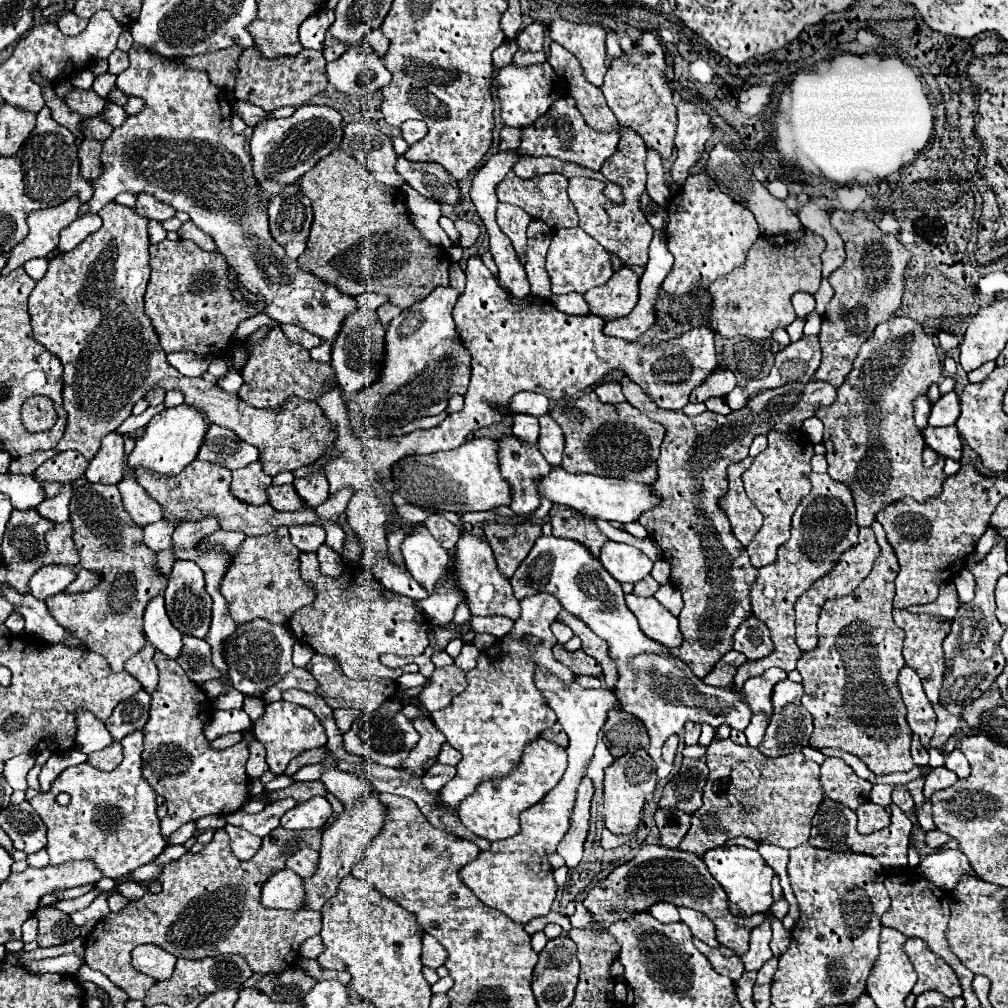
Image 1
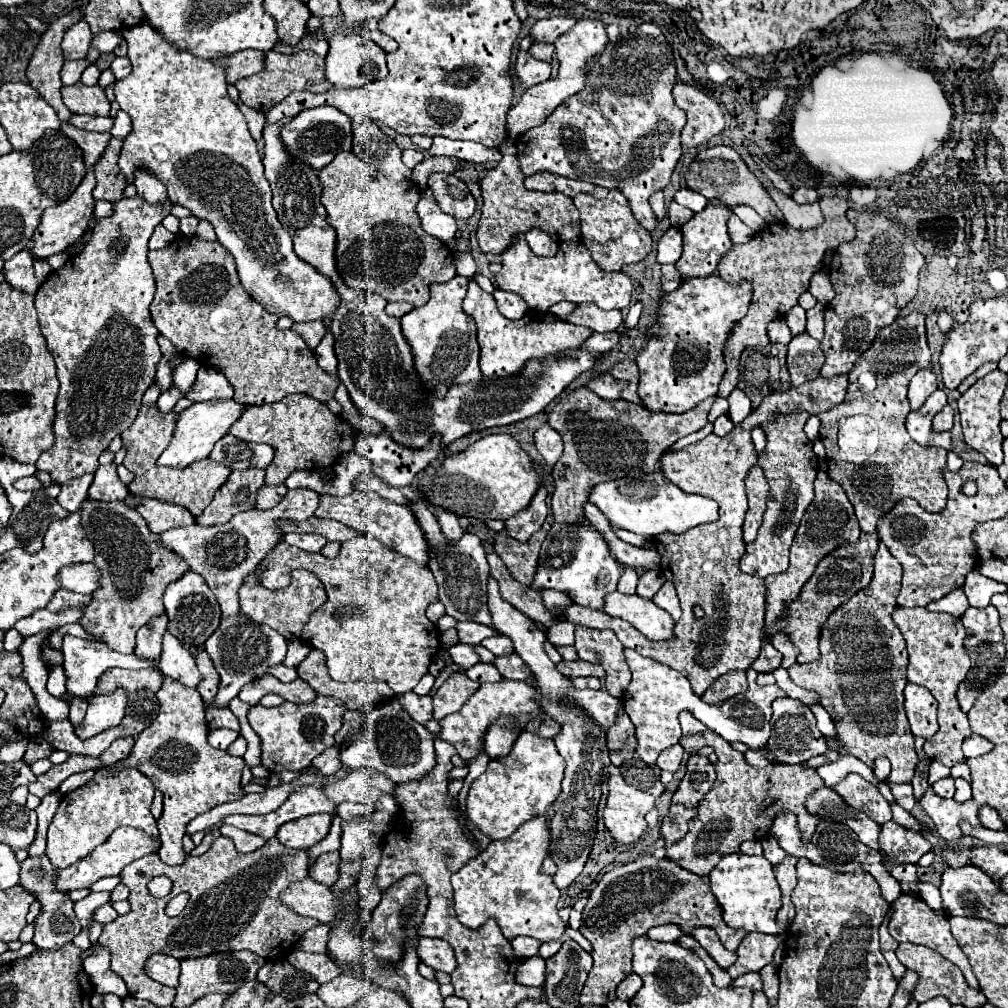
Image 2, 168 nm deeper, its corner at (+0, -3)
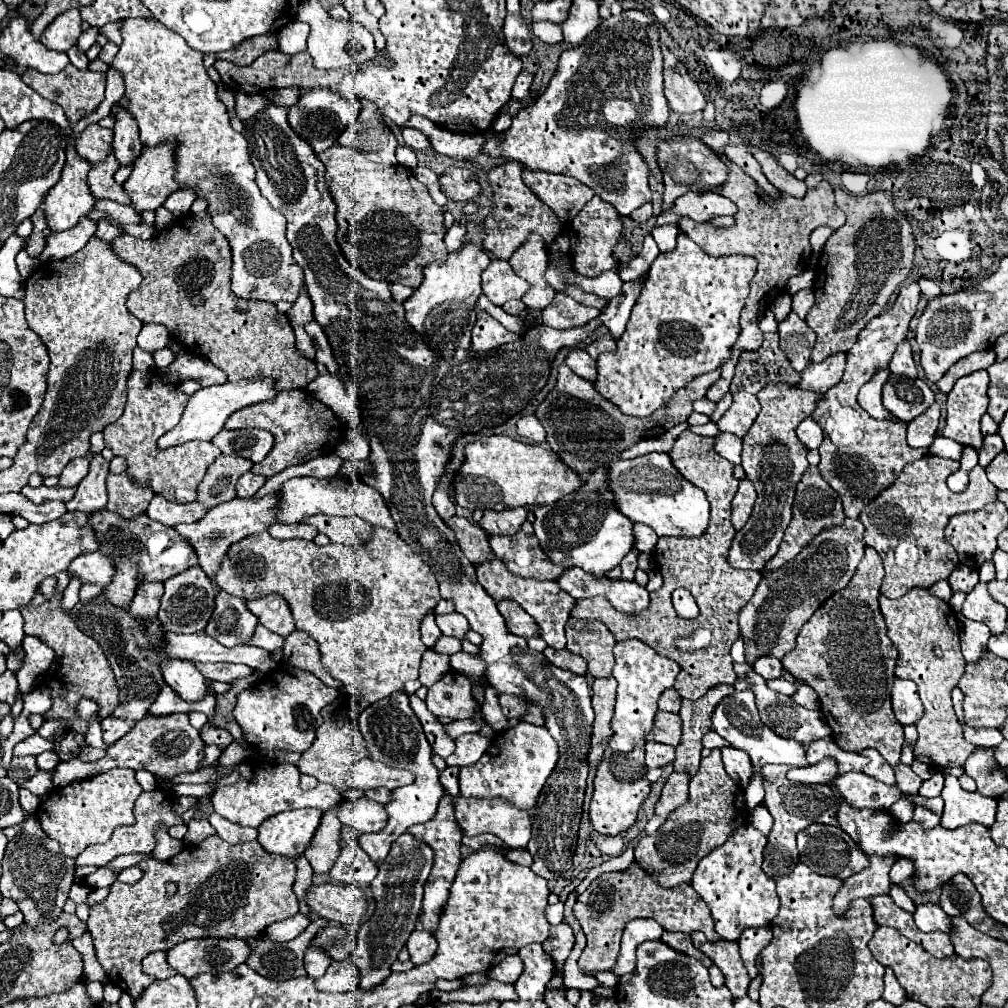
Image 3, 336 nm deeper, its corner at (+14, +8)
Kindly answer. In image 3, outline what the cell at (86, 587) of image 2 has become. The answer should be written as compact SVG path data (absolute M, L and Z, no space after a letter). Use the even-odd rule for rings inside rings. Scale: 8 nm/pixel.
M92 552L92 554L82 554L80 558L76 558L70 568L68 574L76 574L82 578L84 584L110 584L112 576L114 576L114 562L100 554L100 552Z

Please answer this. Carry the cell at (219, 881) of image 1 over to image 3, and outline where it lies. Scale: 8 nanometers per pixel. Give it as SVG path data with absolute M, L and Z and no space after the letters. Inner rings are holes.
M210 836L198 846L186 846L180 854L166 862L146 860L140 862L140 866L146 872L144 878L136 884L114 882L110 886L110 894L90 908L88 918L88 930L92 934L96 958L106 970L108 980L128 992L134 1000L138 998L138 994L144 992L144 988L148 988L156 980L154 976L142 972L142 958L146 958L146 954L156 950L166 952L168 948L190 938L258 938L264 934L266 926L286 920L298 912L298 900L292 892L296 874L294 862L290 858L264 852L256 840L228 844L220 836ZM166 880L176 882L178 890L174 892L174 896L166 894Z

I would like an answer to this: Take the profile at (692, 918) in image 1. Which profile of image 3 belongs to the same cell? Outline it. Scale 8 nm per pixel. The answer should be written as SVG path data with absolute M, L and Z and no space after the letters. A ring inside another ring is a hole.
M694 932L692 942L694 942L694 946L698 946L698 950L702 950L722 970L722 974L726 978L724 986L732 992L732 996L734 998L746 996L750 976L748 976L746 966L740 958L738 944L736 942L726 942L726 940L708 942L702 932Z

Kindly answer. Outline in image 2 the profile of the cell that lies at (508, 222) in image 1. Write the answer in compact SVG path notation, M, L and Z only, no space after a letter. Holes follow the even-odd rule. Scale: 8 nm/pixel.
M518 233L512 239L512 245L502 255L502 271L496 275L496 285L504 291L512 291L520 295L530 309L548 311L558 301L572 303L596 303L600 309L624 309L630 303L632 281L622 271L608 273L592 261L592 255L582 245L582 241L566 241L560 243L558 253L550 259L536 257L528 243L524 241L524 233Z

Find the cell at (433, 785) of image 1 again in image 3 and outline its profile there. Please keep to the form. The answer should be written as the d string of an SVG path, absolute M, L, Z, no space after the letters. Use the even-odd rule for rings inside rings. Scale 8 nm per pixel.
M462 734L456 738L456 752L446 758L448 766L472 766L492 746L492 738L484 734Z

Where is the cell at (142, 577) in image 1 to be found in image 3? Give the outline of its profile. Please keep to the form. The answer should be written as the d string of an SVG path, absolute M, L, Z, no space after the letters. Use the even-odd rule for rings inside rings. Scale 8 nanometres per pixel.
M100 510L92 514L88 522L96 530L96 536L102 544L100 552L110 556L118 568L118 574L114 576L112 584L104 588L106 600L110 600L114 606L128 606L130 600L134 598L140 580L148 580L148 582L168 580L198 564L198 556L194 554L194 548L186 540L182 540L182 536L174 528L150 520L146 514L134 520L124 520L118 514ZM152 536L154 540L150 540Z

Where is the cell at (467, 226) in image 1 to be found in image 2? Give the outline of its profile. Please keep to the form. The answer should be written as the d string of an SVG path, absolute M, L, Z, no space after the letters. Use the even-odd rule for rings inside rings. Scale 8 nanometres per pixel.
M506 139L500 145L502 161L486 173L482 179L482 217L476 227L476 239L480 243L480 249L484 253L502 253L510 239L516 233L526 233L532 227L542 229L548 233L554 241L572 241L580 237L580 221L578 221L578 209L572 203L570 197L564 193L536 193L524 189L524 173L520 173L518 159L516 159L516 147L510 139Z

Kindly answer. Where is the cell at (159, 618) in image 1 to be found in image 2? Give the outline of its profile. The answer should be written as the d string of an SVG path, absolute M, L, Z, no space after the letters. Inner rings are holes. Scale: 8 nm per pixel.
M168 631L164 633L162 641L162 655L160 655L160 671L188 687L196 687L200 681L200 671L188 649Z

